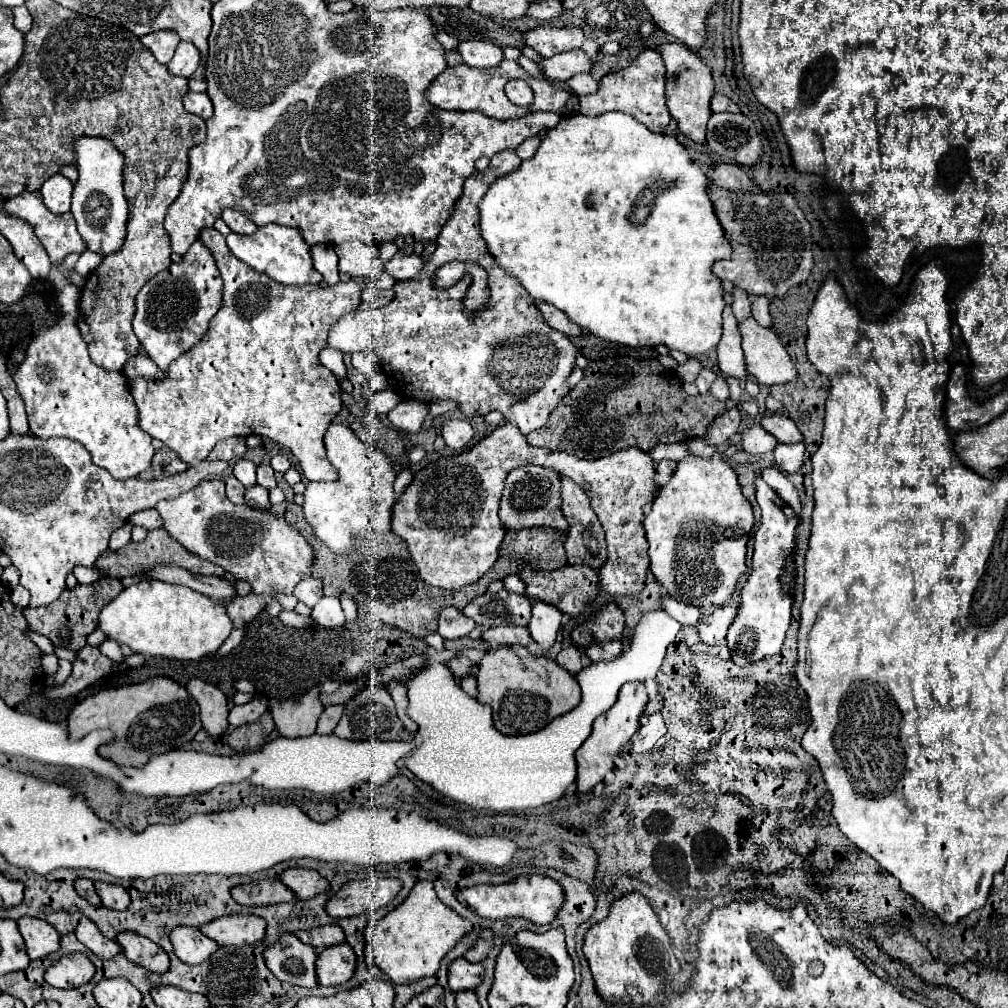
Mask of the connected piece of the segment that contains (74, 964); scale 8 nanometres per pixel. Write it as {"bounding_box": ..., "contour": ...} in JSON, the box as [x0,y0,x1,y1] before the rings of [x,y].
{"bounding_box":[45,954,95,988],"contour":[[[67,954],[45,970],[45,982],[55,988],[77,988],[89,982],[95,974],[95,966],[85,954]]]}

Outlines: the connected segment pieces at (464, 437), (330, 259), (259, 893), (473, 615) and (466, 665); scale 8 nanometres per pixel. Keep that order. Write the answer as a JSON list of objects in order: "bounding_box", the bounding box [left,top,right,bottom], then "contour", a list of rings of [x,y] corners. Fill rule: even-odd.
[{"bounding_box":[439,420,473,450],"contour":[[[445,420],[439,428],[445,444],[453,450],[463,450],[473,438],[473,428],[467,420]]]},{"bounding_box":[311,244,339,284],"contour":[[[327,244],[311,246],[311,256],[313,256],[313,266],[323,274],[325,282],[337,284],[339,270],[337,270],[337,254],[335,254],[333,246],[327,246]]]},{"bounding_box":[231,878,297,906],"contour":[[[267,878],[257,884],[243,884],[231,890],[235,902],[243,906],[265,906],[265,904],[279,904],[279,902],[295,902],[297,896],[291,888],[281,884],[277,878]]]},{"bounding_box":[463,590,531,628],"contour":[[[501,590],[497,594],[477,596],[465,606],[463,614],[483,628],[495,628],[501,624],[527,626],[531,616],[531,602],[527,596]]]},{"bounding_box":[447,656,473,678],"contour":[[[457,656],[457,658],[451,658],[447,662],[447,666],[449,666],[449,670],[453,672],[455,678],[463,678],[463,676],[467,676],[471,672],[473,664],[471,664],[471,660],[467,656]]]}]

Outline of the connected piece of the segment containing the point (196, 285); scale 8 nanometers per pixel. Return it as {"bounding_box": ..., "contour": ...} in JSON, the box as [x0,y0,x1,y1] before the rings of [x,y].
{"bounding_box":[133,244,221,370],"contour":[[[191,244],[181,262],[171,264],[165,272],[153,276],[135,296],[133,330],[147,356],[165,370],[175,358],[193,348],[207,332],[209,320],[221,308],[221,276],[211,252],[199,244]]]}

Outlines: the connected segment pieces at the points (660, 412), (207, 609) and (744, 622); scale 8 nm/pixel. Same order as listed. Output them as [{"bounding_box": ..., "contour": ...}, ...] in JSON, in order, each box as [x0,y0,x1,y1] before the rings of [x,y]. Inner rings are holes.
[{"bounding_box":[527,356,727,460],"contour":[[[611,356],[605,360],[589,362],[589,366],[583,370],[585,378],[557,404],[557,410],[553,410],[553,416],[545,422],[545,428],[533,430],[527,434],[527,442],[531,446],[545,446],[549,450],[559,450],[573,454],[577,458],[585,460],[597,460],[601,456],[611,456],[617,450],[625,448],[639,448],[639,450],[651,450],[657,442],[683,442],[697,436],[705,436],[709,424],[727,412],[727,404],[715,400],[713,396],[689,396],[683,390],[681,378],[673,372],[663,368],[657,360],[649,358],[633,358],[633,356]]]},{"bounding_box":[99,580,231,660],"contour":[[[141,580],[125,588],[103,608],[99,628],[107,638],[127,644],[137,654],[171,660],[201,660],[203,656],[217,652],[227,640],[231,634],[231,620],[221,602],[213,602],[209,596],[197,594],[187,586]]]},{"bounding_box":[727,476,799,666],"contour":[[[757,476],[755,484],[757,484],[757,502],[761,506],[761,524],[753,538],[755,546],[753,568],[741,588],[741,606],[727,632],[731,660],[737,666],[747,666],[765,656],[773,656],[781,650],[785,632],[789,630],[791,624],[791,606],[793,606],[793,582],[785,586],[781,582],[781,576],[787,570],[787,558],[793,554],[795,548],[793,540],[799,520],[797,514],[763,482],[761,476]]]}]

